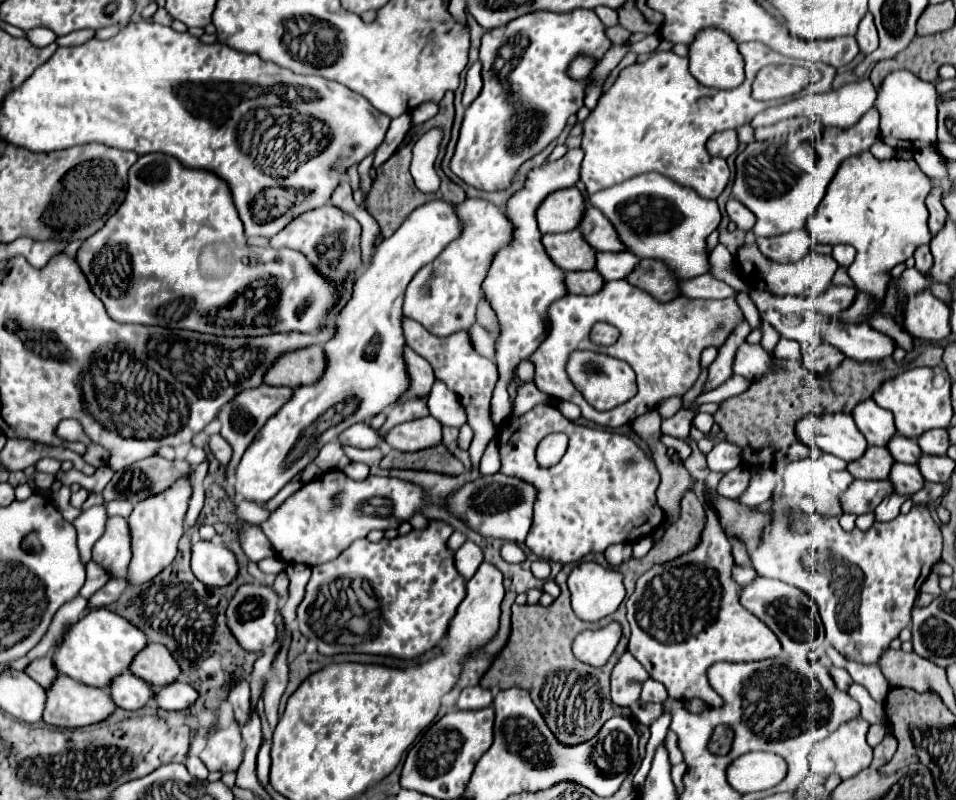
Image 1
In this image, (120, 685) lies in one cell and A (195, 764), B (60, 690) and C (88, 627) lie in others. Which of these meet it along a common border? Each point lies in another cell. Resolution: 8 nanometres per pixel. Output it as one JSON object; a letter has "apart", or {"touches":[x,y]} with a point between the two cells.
{"A":"apart","B":{"touches":[111,698]},"C":{"touches":[115,676]}}

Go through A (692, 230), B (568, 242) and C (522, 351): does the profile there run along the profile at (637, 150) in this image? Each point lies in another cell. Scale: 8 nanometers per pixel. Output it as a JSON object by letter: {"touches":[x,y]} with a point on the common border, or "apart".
{"A":{"touches":[662,174]},"B":"apart","C":{"touches":[581,161]}}

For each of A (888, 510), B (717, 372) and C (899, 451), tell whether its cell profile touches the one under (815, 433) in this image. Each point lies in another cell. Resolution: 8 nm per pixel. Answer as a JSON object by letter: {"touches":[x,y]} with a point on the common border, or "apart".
{"A":"apart","B":"apart","C":"apart"}

